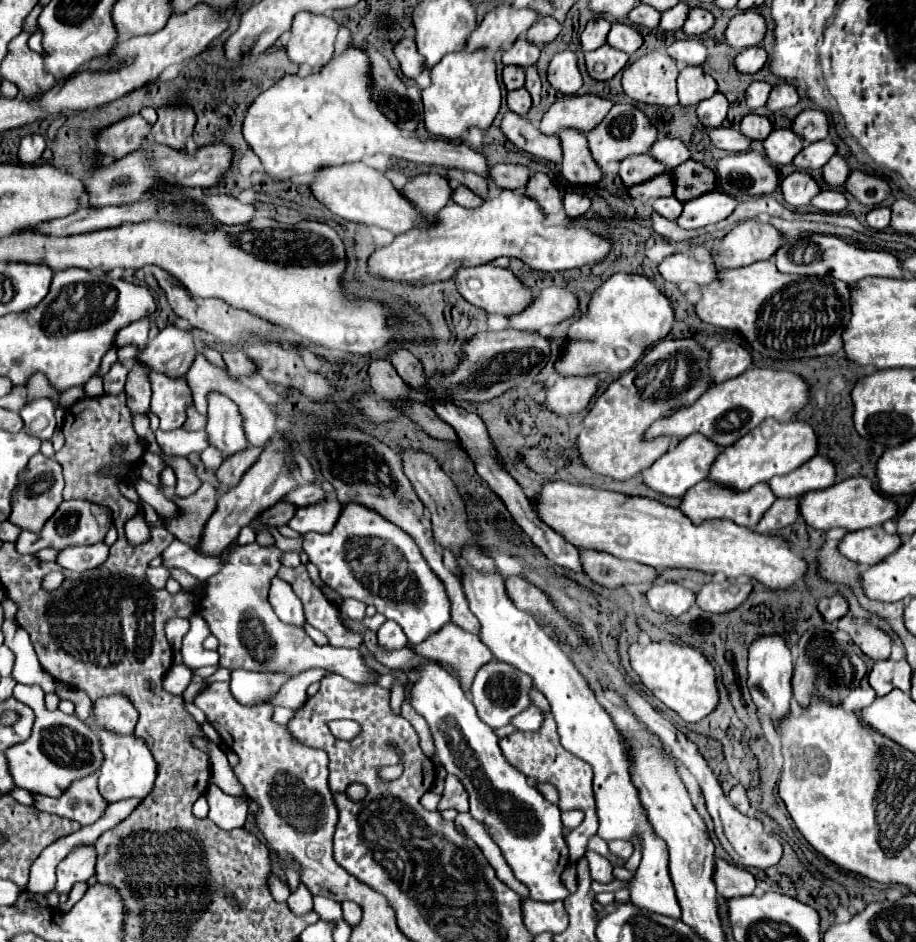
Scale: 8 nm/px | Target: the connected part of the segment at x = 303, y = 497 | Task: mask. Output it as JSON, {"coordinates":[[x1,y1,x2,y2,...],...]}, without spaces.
{"coordinates":[[304,484,304,486,298,486,296,490,292,490,290,494,286,494,282,498,282,502,288,502,292,506,308,506,316,500,322,500,324,494,326,492,320,488,320,484]]}

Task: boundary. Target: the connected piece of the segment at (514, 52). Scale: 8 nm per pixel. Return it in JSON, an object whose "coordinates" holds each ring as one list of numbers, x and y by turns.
{"coordinates":[[526,38,516,40,516,44,512,44,504,54,502,54,502,64,504,66,520,66,520,68,528,68,534,66,536,60,540,56,540,48,532,42,528,42]]}

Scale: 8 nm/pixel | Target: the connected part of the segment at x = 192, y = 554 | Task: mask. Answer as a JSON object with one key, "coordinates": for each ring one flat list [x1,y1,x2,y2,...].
{"coordinates":[[176,538,160,556,162,556,162,566,166,570,180,568,198,580,206,580,208,576,220,570,220,558,197,554,188,544]]}

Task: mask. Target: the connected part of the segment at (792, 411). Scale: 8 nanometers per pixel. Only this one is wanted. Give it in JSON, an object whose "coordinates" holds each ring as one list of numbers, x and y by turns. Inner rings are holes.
{"coordinates":[[750,368,742,376,730,378,730,380,720,382,720,384,712,384,708,388,708,392,704,392,692,406,680,408,672,416,656,420,646,430,644,440,654,440,658,436,684,440,686,436,690,436,694,432,700,432,718,446,730,446,736,440,740,440,744,434,754,430,758,424,762,424,766,418,774,418,776,422,790,422,796,416,796,412,800,412,806,406,806,402,808,402,808,384,804,384,800,376,796,376,792,372,784,372,784,370,772,370,772,368]]}

